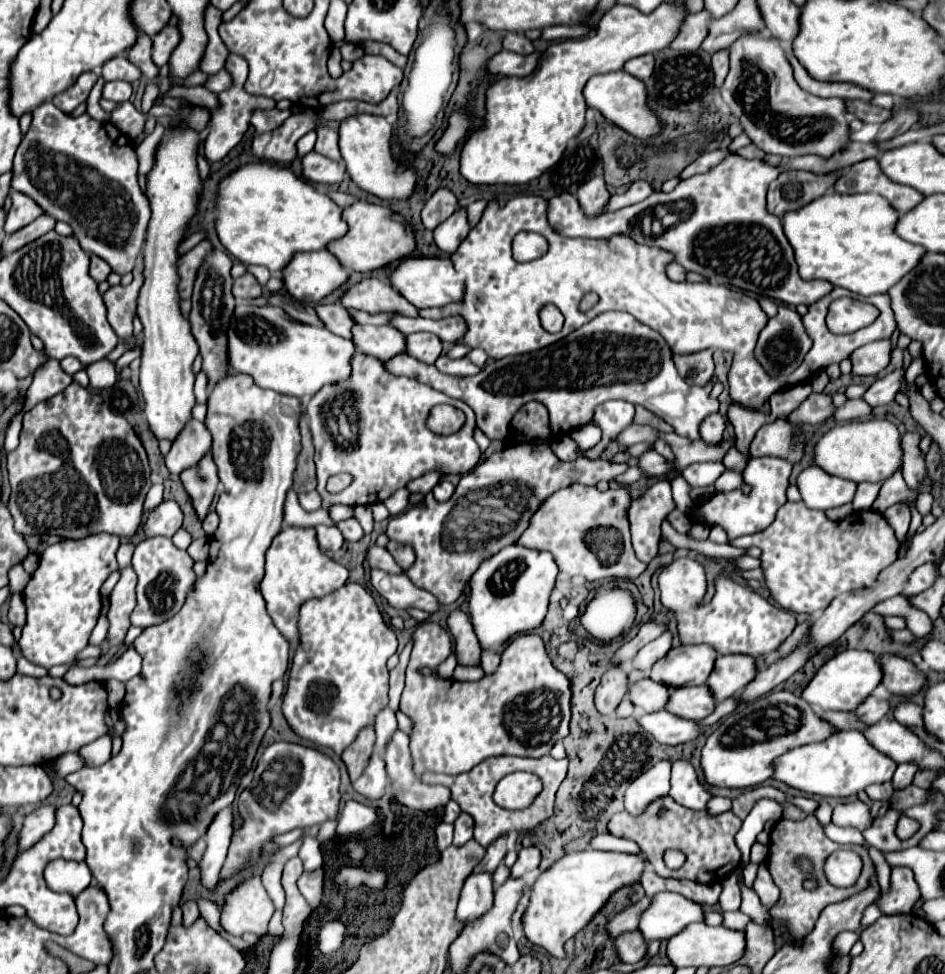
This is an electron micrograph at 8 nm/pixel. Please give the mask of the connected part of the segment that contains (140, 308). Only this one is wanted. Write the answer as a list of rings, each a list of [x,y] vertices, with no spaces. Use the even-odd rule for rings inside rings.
[[[185,101],[175,109],[165,139],[157,145],[155,165],[147,173],[145,195],[151,205],[151,221],[147,227],[147,239],[143,245],[143,277],[145,283],[137,297],[137,317],[143,325],[143,347],[141,347],[141,369],[139,369],[139,389],[145,401],[145,417],[149,429],[157,439],[175,439],[179,431],[191,417],[195,405],[193,381],[195,375],[191,365],[199,353],[193,339],[189,319],[179,307],[179,245],[191,231],[193,217],[199,213],[203,199],[203,179],[197,169],[199,155],[199,131],[185,125],[185,117],[191,113],[193,105]]]

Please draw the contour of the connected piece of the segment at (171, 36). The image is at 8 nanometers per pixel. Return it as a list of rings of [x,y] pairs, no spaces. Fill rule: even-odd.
[[[163,27],[153,37],[153,55],[169,55],[177,45],[177,41],[179,41],[177,27]]]

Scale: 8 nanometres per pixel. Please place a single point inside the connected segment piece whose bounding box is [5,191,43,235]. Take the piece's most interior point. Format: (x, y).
(23, 211)

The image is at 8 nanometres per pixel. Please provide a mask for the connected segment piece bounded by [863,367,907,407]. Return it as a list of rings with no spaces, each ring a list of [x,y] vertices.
[[[905,367],[901,369],[895,369],[893,373],[889,373],[887,377],[883,379],[877,379],[865,393],[865,401],[871,405],[871,407],[879,407],[879,405],[887,405],[891,401],[895,401],[895,395],[901,391],[901,385],[903,385],[903,377],[905,377]]]

